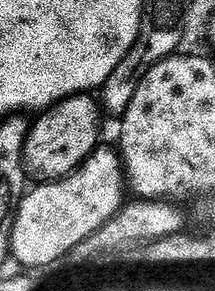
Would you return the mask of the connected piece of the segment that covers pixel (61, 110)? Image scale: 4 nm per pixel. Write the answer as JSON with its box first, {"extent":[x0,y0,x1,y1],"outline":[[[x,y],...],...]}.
{"extent":[24,94,102,183],"outline":[[[91,94],[70,95],[47,108],[40,117],[37,123],[31,124],[28,132],[28,140],[24,146],[24,170],[31,178],[33,175],[36,181],[50,183],[77,171],[92,152],[97,150],[101,142],[102,107]]]}

